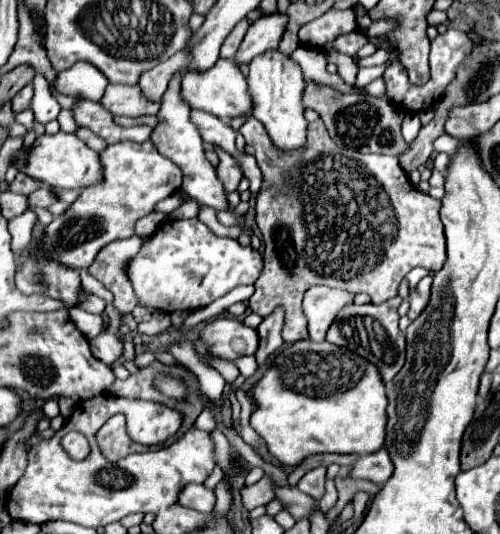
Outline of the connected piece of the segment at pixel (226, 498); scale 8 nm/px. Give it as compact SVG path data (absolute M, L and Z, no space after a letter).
M221 481L221 483L215 487L215 495L217 495L217 503L215 503L215 509L213 509L213 511L223 517L223 515L227 515L229 505L231 505L231 491L229 491L227 481Z

